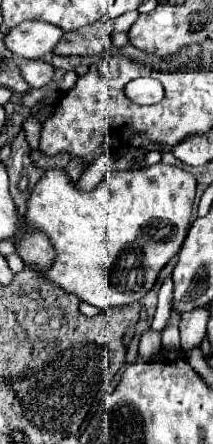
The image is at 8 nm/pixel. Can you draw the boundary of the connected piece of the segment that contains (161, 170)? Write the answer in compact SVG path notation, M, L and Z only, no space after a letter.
M162 162L138 170L112 170L90 192L78 188L78 182L72 182L62 170L46 170L46 174L28 192L26 212L22 216L26 222L24 230L42 232L46 238L50 238L56 256L50 268L42 272L48 282L60 286L68 294L76 294L82 302L110 310L142 300L154 286L158 272L182 246L194 192L196 180L192 174Z

